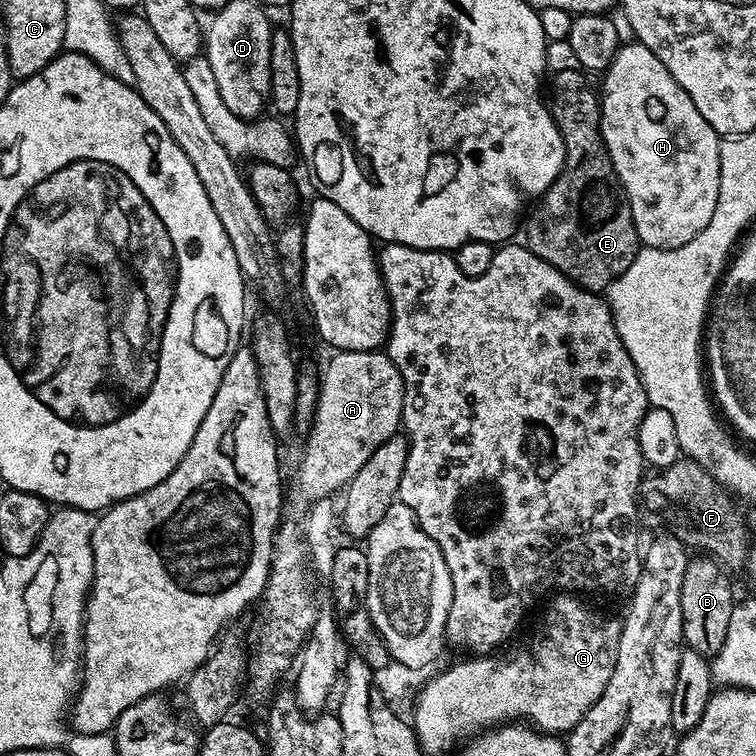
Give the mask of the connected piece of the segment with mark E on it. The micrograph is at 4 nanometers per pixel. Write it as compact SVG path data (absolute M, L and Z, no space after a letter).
M562 70L551 77L550 111L564 139L564 168L556 181L544 191L539 201L540 213L530 217L525 228L523 225L522 236L524 232L526 247L534 255L570 277L581 288L604 290L623 274L630 262L634 262L642 245L636 233L628 196L616 176L604 147L604 139L600 136L600 101L593 85L592 88L588 85L587 78L583 71L574 70Z

